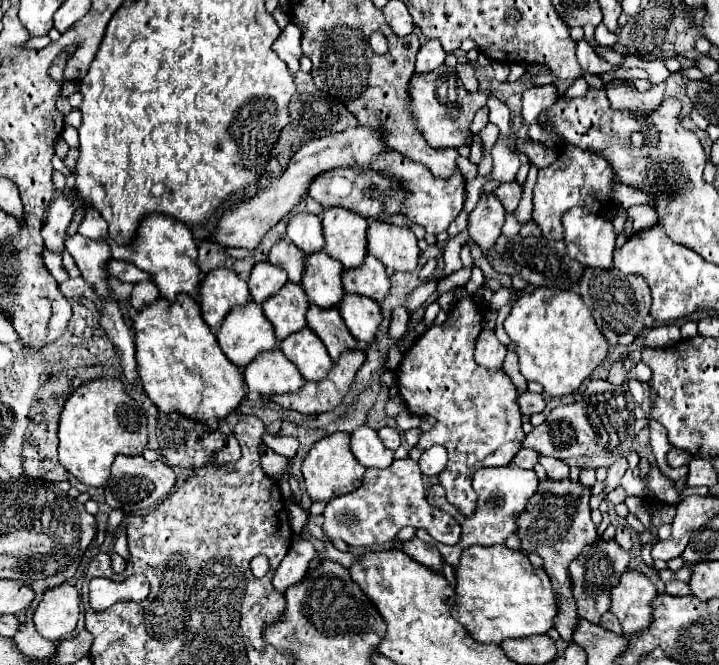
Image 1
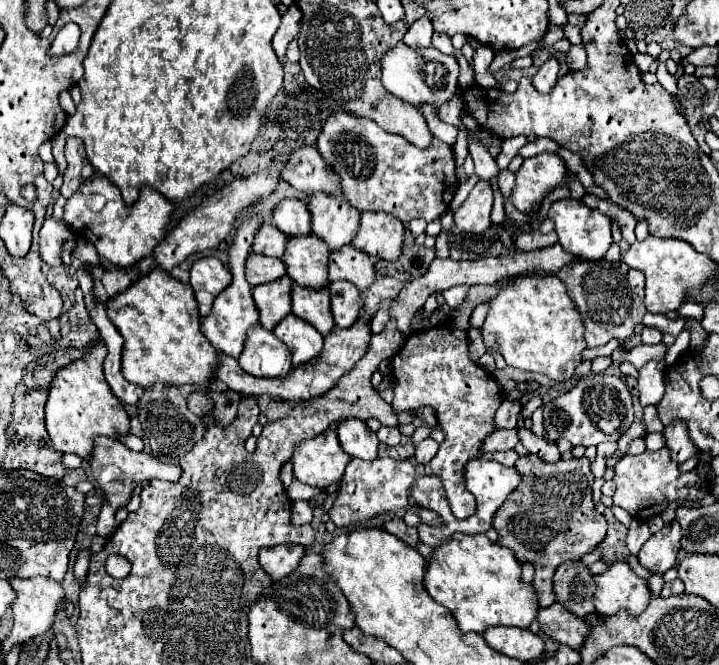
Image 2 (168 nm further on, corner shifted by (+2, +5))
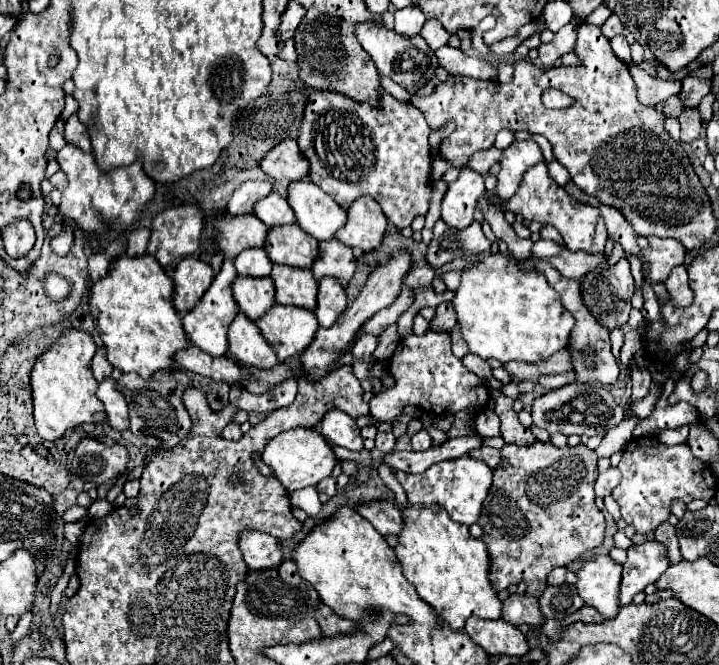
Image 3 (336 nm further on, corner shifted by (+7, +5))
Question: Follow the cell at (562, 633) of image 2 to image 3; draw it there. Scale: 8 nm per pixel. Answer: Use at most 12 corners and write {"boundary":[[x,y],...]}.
{"boundary":[[509,595],[501,617],[513,625],[541,627],[545,623],[539,601]]}

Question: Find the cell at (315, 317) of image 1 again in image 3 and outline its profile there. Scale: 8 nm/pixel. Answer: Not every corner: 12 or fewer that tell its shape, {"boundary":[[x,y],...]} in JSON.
{"boundary":[[273,265],[275,299],[315,311],[319,285],[309,269]]}

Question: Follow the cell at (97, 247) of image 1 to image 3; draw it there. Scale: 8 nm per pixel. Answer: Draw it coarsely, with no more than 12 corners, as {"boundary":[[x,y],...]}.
{"boundary":[[113,375],[99,383],[97,397],[103,401],[113,429],[129,427],[127,401],[117,389]]}

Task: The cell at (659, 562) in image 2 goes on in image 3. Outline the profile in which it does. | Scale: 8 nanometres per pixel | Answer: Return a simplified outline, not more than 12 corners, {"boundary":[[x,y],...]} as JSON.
{"boundary":[[651,539],[627,549],[621,605],[657,581],[667,547]]}

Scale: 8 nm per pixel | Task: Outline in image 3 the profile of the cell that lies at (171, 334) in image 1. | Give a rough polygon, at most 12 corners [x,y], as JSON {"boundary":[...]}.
{"boundary":[[121,257],[89,307],[121,373],[153,379],[191,345],[175,285]]}

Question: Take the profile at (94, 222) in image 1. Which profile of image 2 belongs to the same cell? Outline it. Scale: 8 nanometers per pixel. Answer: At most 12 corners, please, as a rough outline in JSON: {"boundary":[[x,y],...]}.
{"boundary":[[94,173],[64,221],[126,269],[164,239],[172,201],[142,187],[128,207]]}

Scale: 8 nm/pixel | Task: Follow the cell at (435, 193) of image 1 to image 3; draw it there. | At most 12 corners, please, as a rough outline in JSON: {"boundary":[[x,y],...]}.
{"boundary":[[309,95],[297,143],[343,209],[427,215],[423,113]]}

